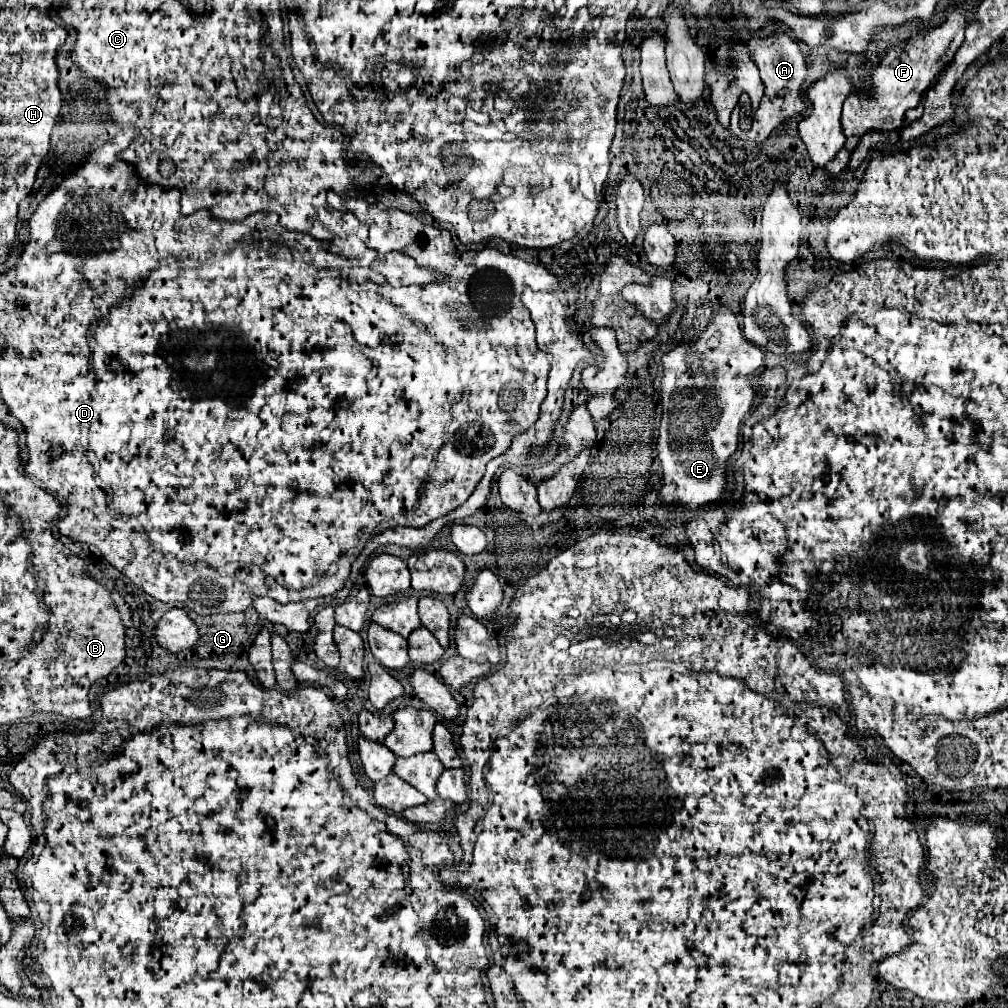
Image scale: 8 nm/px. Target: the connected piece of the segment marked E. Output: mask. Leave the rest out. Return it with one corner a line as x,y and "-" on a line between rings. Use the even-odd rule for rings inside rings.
719,306
713,320
701,330
699,338
691,344
677,344
663,354
663,380
661,380
661,404
663,418
659,428
657,452
663,464
661,498
669,502
681,502
685,508
699,508
715,502
725,492
725,462
737,450
739,424
749,414
755,396
755,382
749,378
763,366
763,352
753,346
739,328
737,316
725,306

